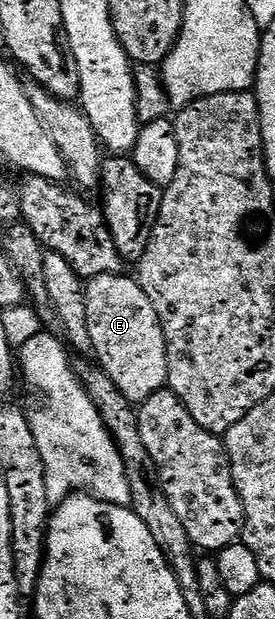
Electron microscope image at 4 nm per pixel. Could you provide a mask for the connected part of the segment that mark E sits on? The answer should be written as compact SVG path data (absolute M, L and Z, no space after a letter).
M127 273L103 274L102 276L94 276L87 279L84 291L86 292L86 324L90 328L90 340L92 341L92 354L97 358L99 369L106 372L106 376L110 376L110 380L114 380L114 384L118 384L118 390L126 396L126 400L133 404L139 404L150 400L150 396L154 396L154 392L165 389L168 385L168 349L166 348L166 340L162 332L162 324L158 320L158 312L154 312L154 304L150 304L150 296L146 296L146 292L140 286L139 281L135 277L127 278Z

